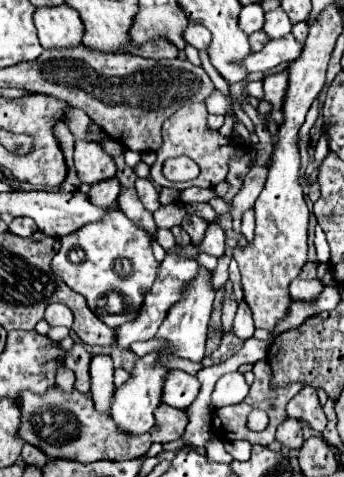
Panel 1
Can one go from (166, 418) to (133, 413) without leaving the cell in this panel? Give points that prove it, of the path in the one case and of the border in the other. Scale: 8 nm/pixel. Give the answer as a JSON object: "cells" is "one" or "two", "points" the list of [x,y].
{"cells":"two","points":[[110,411],[111,418],[116,427],[120,428],[120,431],[129,436],[142,436],[148,434],[155,427],[154,411],[162,403]]}

